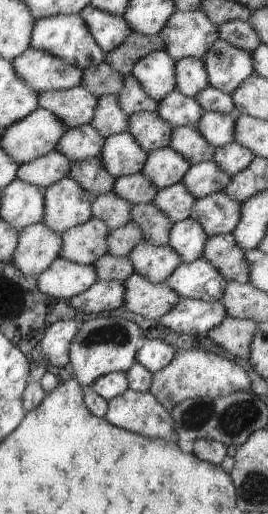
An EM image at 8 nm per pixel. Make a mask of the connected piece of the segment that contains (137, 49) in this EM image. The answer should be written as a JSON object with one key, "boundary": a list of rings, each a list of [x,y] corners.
{"boundary":[[[132,31],[120,46],[106,54],[104,62],[125,77],[141,58],[154,51],[164,51],[164,47],[160,35],[141,35]]]}

